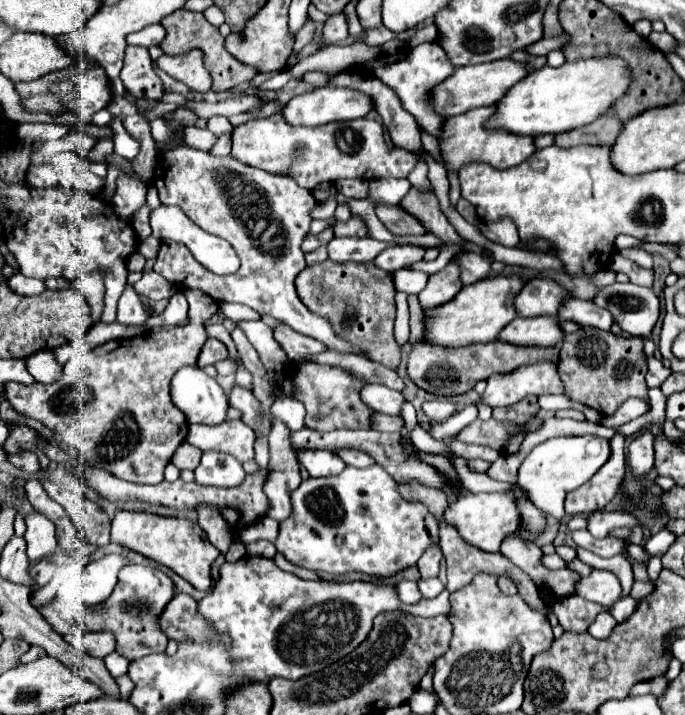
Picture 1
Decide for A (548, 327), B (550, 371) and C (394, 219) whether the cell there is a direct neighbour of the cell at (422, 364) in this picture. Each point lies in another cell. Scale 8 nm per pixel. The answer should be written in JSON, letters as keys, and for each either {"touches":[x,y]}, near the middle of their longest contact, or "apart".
{"A":{"touches":[525,346]},"B":{"touches":[522,364]},"C":"apart"}

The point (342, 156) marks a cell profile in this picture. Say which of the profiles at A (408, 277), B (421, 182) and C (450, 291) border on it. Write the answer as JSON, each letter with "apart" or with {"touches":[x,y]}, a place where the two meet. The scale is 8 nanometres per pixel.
{"A":"apart","B":{"touches":[413,168]},"C":"apart"}

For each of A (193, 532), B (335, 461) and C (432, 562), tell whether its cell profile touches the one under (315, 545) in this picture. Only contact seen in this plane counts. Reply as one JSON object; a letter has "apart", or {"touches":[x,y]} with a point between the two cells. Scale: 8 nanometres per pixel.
{"A":"apart","B":{"touches":[329,475]},"C":{"touches":[423,553]}}

